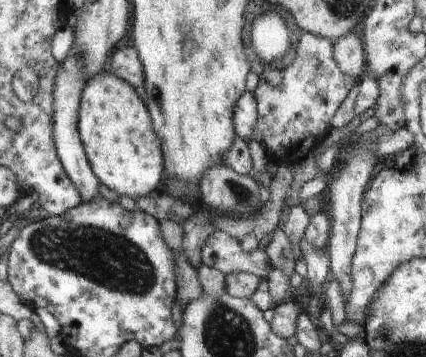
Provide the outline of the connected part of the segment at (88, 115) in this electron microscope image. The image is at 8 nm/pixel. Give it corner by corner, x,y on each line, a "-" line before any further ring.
111,71
98,72
83,87
77,116
81,142
100,183
134,200
142,195
152,196
160,185
165,167
160,138
136,88

